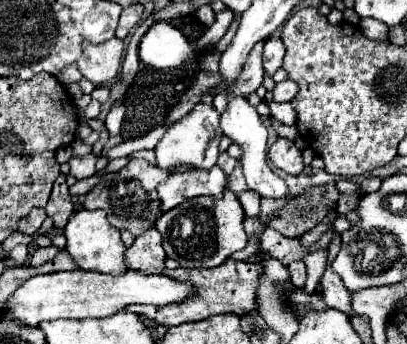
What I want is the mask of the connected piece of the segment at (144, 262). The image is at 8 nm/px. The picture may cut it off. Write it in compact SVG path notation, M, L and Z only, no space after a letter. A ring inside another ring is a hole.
M156 228L146 230L144 234L136 236L134 244L124 252L126 266L132 270L140 270L144 274L152 274L164 270L166 252L162 248L162 236Z

